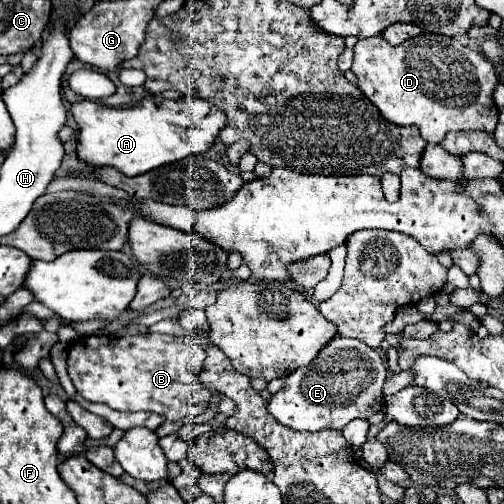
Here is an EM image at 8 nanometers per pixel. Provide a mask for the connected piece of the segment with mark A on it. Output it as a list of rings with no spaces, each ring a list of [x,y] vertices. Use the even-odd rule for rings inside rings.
[[[148,96],[138,104],[142,106],[108,108],[94,100],[72,104],[70,112],[78,122],[80,160],[88,166],[114,166],[126,176],[138,176],[192,154],[208,152],[220,130],[226,128],[226,114],[202,98],[164,100],[162,96]]]

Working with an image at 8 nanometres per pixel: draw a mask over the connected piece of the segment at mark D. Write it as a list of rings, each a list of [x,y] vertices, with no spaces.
[[[422,34],[406,40],[400,46],[390,46],[382,36],[360,40],[354,46],[352,72],[358,76],[358,88],[380,110],[380,114],[388,118],[388,122],[396,122],[398,126],[418,126],[422,138],[430,144],[440,144],[452,130],[494,132],[498,124],[498,108],[492,100],[492,92],[498,84],[496,68],[486,60],[484,54],[470,50],[456,38]]]

